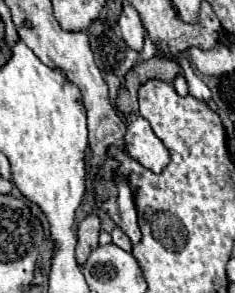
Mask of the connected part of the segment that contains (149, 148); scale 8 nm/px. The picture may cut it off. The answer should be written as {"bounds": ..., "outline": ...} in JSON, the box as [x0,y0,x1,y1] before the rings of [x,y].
{"bounds":[123,116,169,172],"outline":[[[141,116],[127,126],[123,142],[125,154],[151,172],[161,172],[169,162],[169,152],[165,150],[163,142],[153,134],[149,122]]]}

